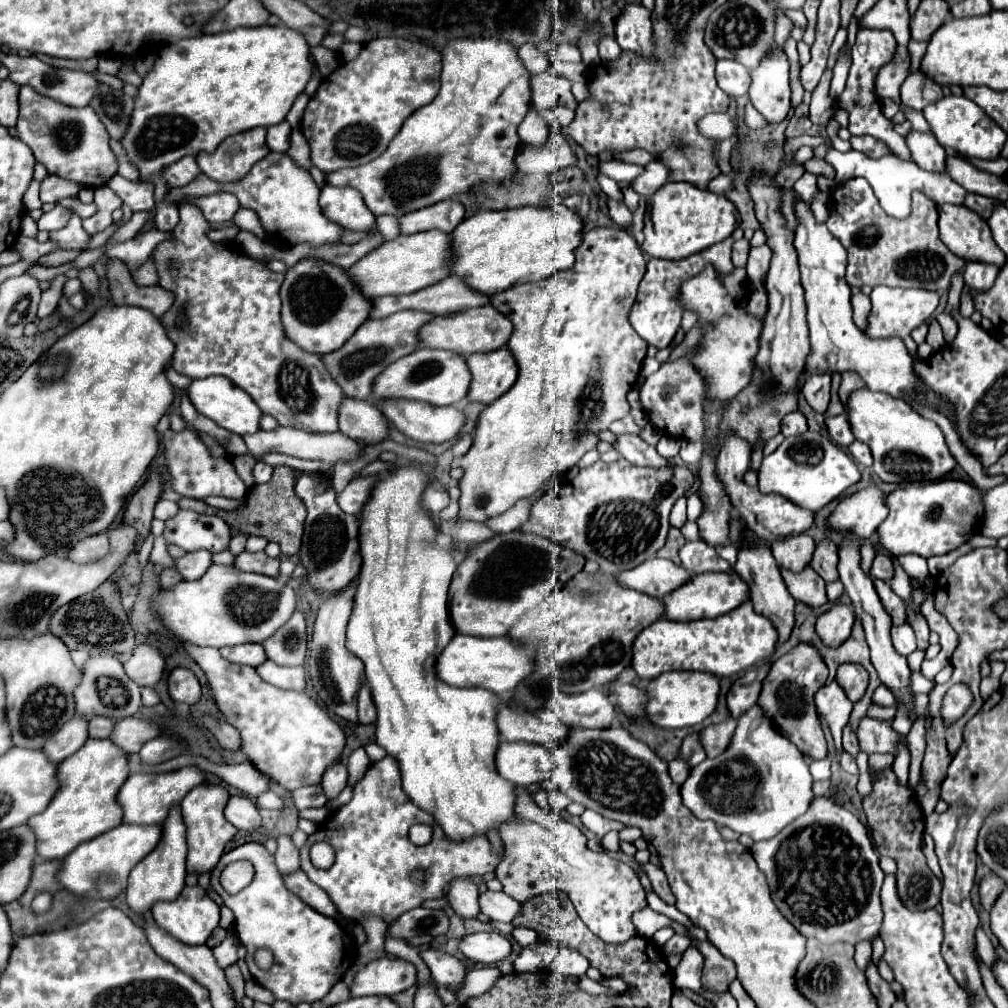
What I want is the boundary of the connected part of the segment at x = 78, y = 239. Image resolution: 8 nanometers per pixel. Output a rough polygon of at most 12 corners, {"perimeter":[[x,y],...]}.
{"perimeter":[[71,211],[61,231],[49,233],[61,249],[87,249],[91,235]]}

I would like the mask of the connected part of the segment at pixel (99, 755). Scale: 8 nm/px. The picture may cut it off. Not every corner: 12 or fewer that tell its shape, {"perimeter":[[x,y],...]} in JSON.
{"perimeter":[[111,739],[57,767],[27,823],[41,859],[119,827],[129,759]]}

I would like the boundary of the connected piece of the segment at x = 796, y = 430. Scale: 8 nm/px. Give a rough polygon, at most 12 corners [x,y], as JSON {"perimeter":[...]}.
{"perimeter":[[801,411],[787,413],[781,419],[785,437],[807,431],[807,421]]}

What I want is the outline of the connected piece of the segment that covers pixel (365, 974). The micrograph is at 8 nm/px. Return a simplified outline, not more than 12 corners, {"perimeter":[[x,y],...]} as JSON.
{"perimeter":[[383,957],[355,975],[351,997],[393,997],[417,983],[417,969]]}

